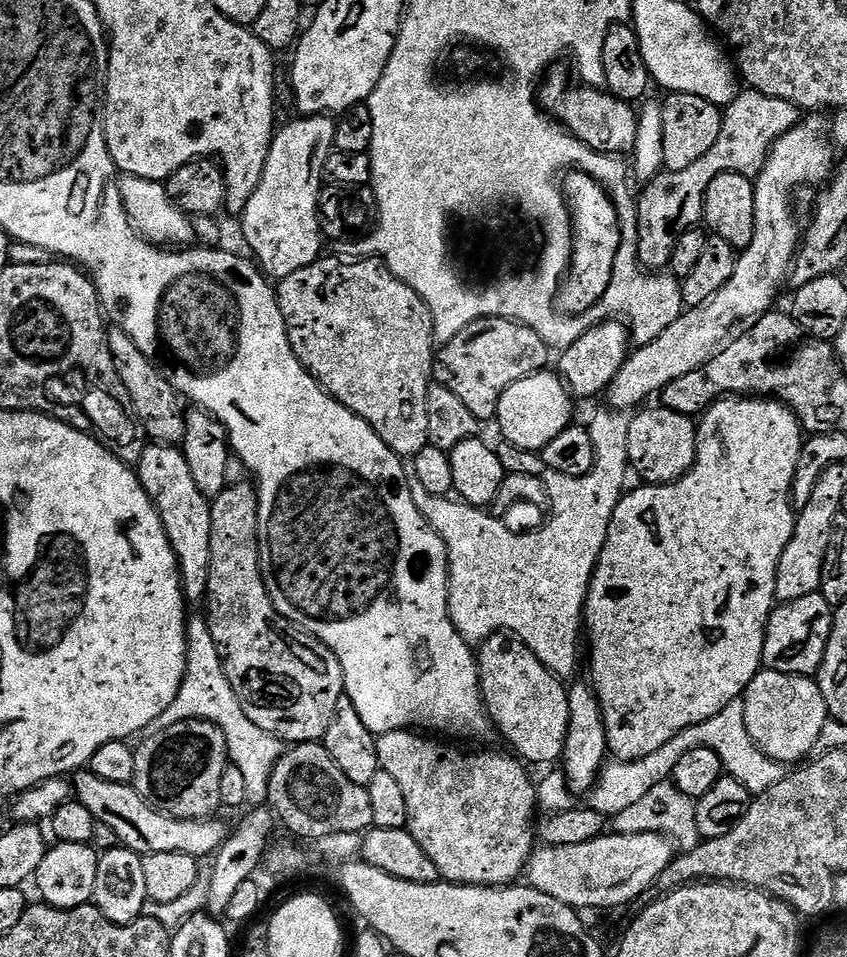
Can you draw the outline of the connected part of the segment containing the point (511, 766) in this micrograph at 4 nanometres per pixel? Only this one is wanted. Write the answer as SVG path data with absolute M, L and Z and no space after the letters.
M406 728L376 736L380 767L397 780L406 798L408 833L426 850L426 858L438 866L441 877L449 884L469 884L475 888L515 885L519 881L516 879L525 875L528 860L538 844L534 827L538 816L536 784L528 777L529 769L507 751L463 752L443 742L448 743Z

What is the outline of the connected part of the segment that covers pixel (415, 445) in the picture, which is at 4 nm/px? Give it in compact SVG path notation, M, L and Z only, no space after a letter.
M325 255L316 263L290 274L285 280L279 281L276 288L276 301L282 310L282 318L286 322L288 331L288 341L294 350L294 354L302 362L304 369L316 379L328 395L334 397L342 406L346 406L358 418L362 418L378 434L390 450L394 450L401 458L411 458L416 456L423 448L429 447L428 431L426 430L426 394L428 387L434 383L434 353L438 345L434 334L434 322L426 302L406 282L399 280L383 260L379 258L363 258L364 260L339 260L336 256Z

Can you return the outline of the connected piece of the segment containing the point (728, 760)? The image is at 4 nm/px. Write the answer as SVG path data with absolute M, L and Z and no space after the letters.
M739 699L730 702L730 706L726 706L726 710L722 710L714 718L698 726L690 726L690 730L682 730L670 742L666 742L662 750L654 750L654 754L646 758L605 763L604 771L600 773L598 780L601 785L612 784L611 815L622 814L622 810L634 806L634 802L639 802L649 790L654 790L654 786L665 783L671 777L674 766L678 766L682 754L686 754L686 750L698 750L699 748L712 748L714 754L722 758L725 773L738 782L742 782L742 786L746 786L746 790L750 790L753 794L770 790L770 786L778 786L778 782L782 782L786 774L785 765L762 754L754 738L750 738L750 730L746 730L744 701Z

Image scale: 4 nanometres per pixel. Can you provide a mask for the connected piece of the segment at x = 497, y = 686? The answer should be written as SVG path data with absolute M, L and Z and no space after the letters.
M511 634L491 636L479 645L478 663L488 719L493 729L504 735L509 744L507 747L529 765L552 764L555 760L557 763L563 757L566 730L570 726L570 702L565 681L546 670L536 655Z

